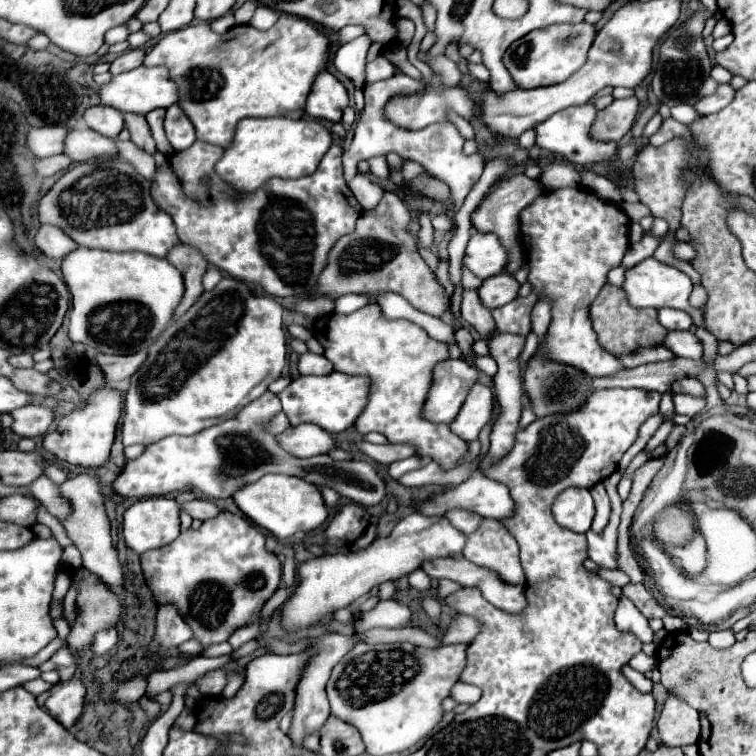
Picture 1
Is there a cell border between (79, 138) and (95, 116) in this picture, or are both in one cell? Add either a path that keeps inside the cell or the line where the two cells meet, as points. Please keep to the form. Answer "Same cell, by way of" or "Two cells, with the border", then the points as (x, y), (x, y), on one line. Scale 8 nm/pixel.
Two cells, with the border (84, 126), (86, 128), (91, 128), (93, 129), (93, 131), (96, 131), (97, 133), (100, 133), (105, 137), (110, 137), (114, 140)

